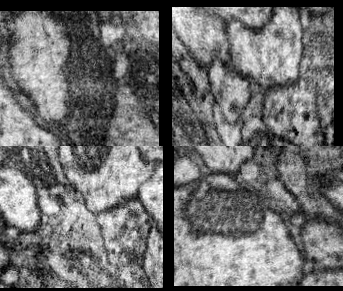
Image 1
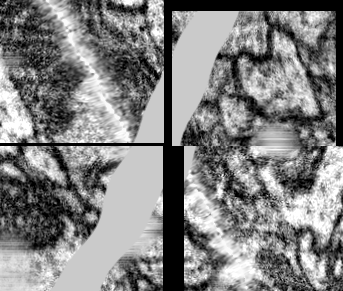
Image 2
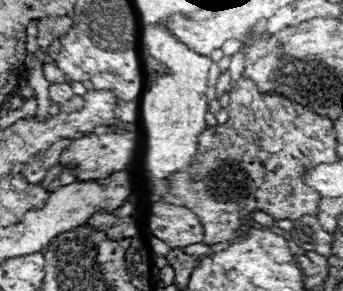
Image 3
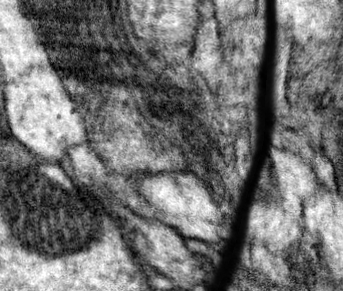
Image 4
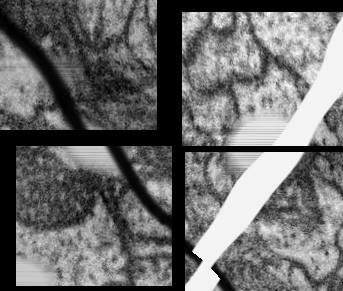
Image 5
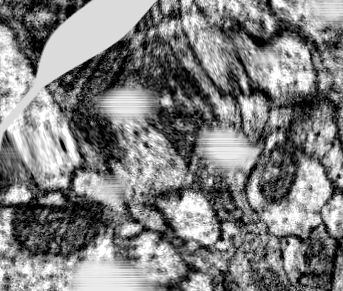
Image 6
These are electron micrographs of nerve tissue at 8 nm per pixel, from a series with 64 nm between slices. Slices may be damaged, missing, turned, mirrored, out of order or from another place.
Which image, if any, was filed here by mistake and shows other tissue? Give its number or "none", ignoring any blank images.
3

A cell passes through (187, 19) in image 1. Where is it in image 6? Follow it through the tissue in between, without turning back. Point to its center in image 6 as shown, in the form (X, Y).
(211, 48)

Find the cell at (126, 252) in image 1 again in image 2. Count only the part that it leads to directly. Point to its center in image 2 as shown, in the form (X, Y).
(338, 269)

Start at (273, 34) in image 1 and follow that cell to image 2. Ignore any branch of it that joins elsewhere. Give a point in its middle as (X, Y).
(283, 87)

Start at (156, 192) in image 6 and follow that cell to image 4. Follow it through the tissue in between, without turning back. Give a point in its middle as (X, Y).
(133, 147)

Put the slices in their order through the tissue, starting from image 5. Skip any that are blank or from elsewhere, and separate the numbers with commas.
5, 4, 2, 6, 1

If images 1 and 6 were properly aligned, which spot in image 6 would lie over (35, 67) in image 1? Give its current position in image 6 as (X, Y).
(39, 39)

